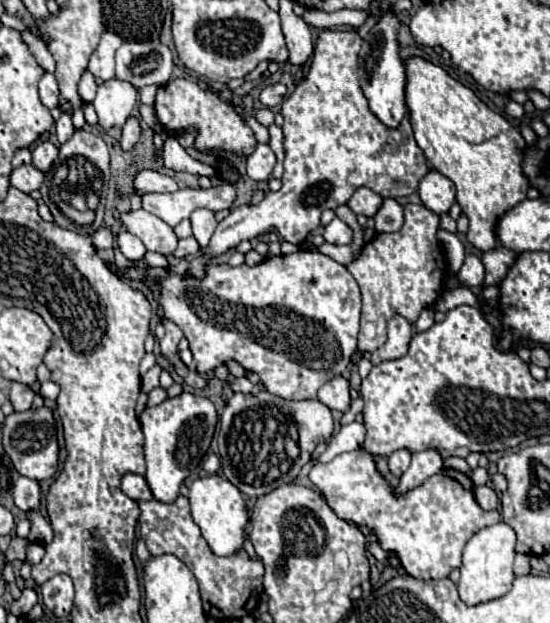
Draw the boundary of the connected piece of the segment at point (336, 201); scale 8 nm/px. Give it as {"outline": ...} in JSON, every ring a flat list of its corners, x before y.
{"outline":[[324,30,318,36,312,62,308,66,306,78,296,84,296,90,288,100,282,104,282,116,284,116,284,174,282,174,282,188,278,192,268,192,266,198,260,204,244,204,238,208,232,208,230,214,218,224,216,232,212,234,208,246,204,246,200,252,202,256,194,258,186,270,192,278,204,278,206,266,212,258,226,254,228,250,236,248,242,240,252,240,258,234,264,234,268,230,278,230,280,236,286,242,302,244,306,234,314,232,320,226,320,214,326,208,338,208,350,200,354,190,366,186,380,194,382,198,402,198,410,196,418,190,418,182,428,172,426,158,420,150,420,146,414,140,410,120,404,118,398,130,386,128,380,124,374,114,368,110,368,102,360,90,358,84,358,54,360,54,362,38,356,30]]}

